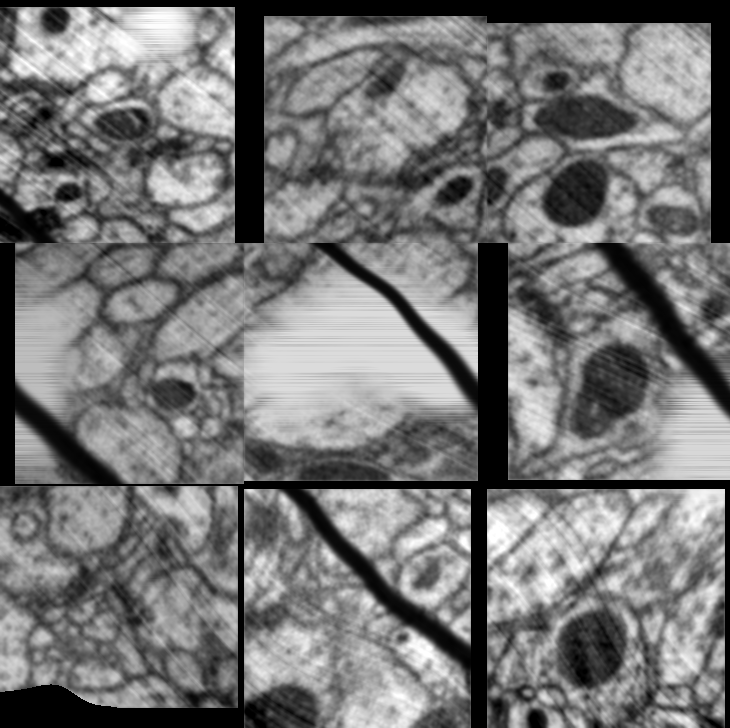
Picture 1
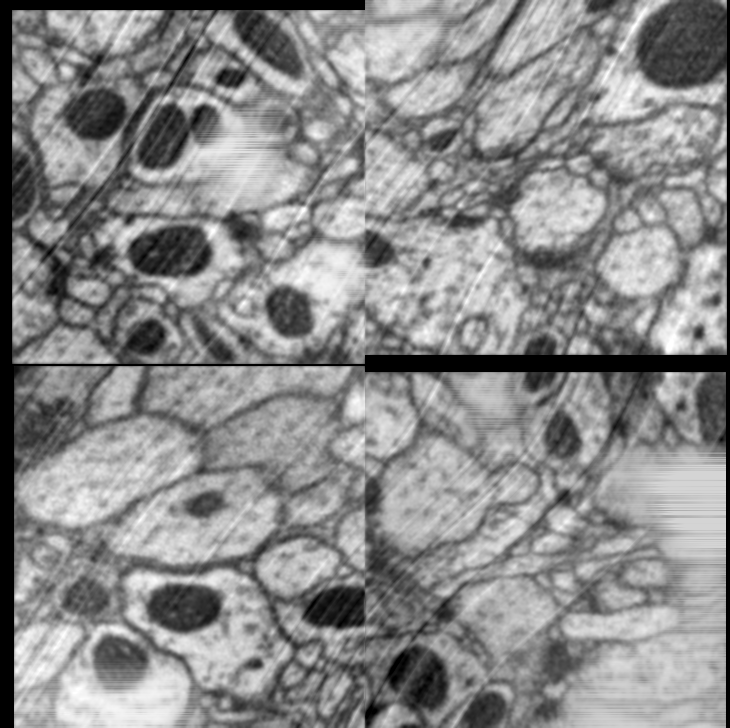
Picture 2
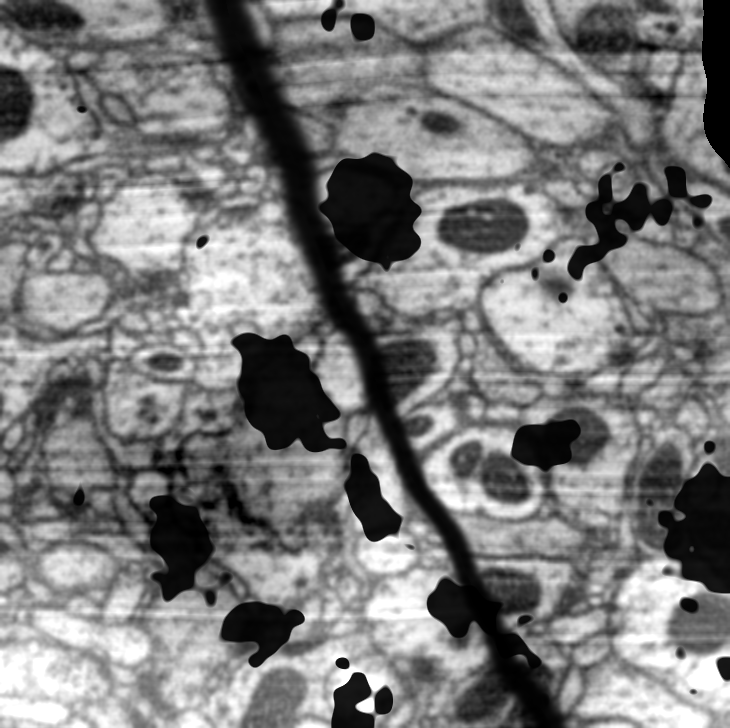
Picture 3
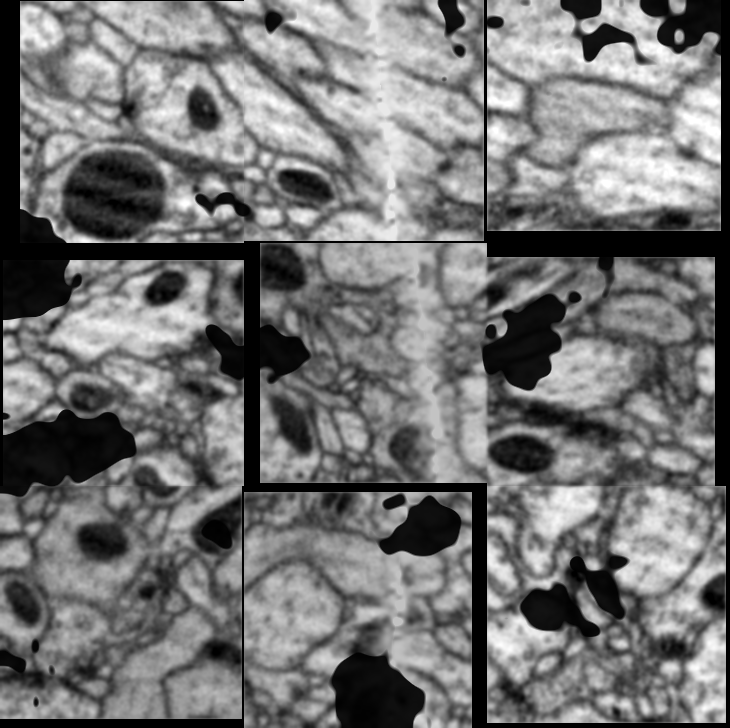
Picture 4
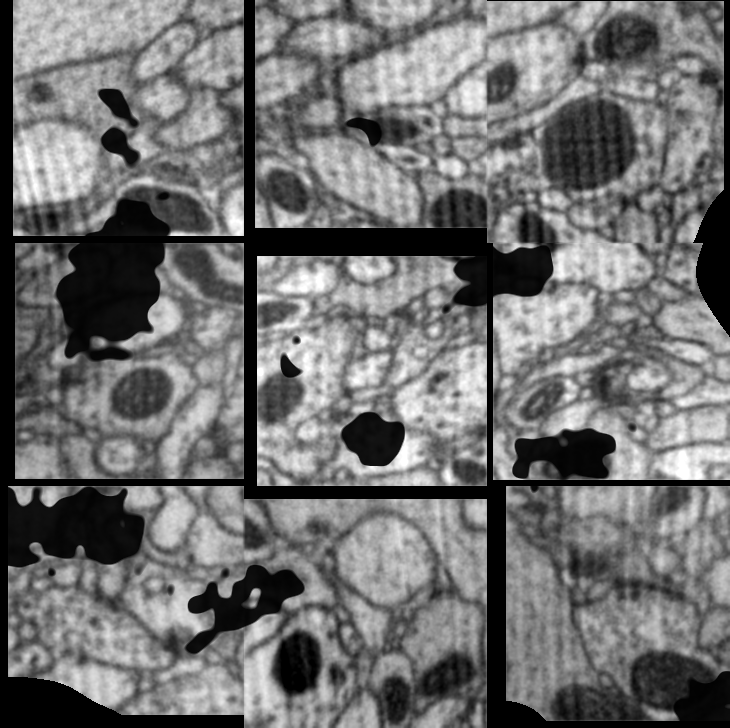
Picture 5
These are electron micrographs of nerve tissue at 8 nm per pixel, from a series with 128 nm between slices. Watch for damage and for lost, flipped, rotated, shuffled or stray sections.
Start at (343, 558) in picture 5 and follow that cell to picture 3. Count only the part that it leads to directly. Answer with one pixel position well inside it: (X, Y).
(288, 455)

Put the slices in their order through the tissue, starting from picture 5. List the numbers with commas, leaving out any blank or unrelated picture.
5, 4, 1, 2, 3

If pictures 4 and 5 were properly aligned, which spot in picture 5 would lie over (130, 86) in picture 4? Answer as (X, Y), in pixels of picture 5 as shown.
(579, 45)

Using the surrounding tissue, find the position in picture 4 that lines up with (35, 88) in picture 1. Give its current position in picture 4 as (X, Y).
(193, 350)

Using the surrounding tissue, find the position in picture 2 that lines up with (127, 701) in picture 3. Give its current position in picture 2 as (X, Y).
(571, 682)

